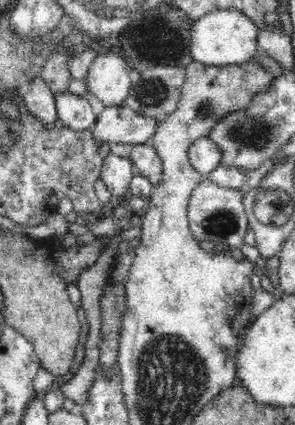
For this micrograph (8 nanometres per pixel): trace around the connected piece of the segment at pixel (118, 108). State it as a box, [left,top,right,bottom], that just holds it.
[91,104,159,145]

